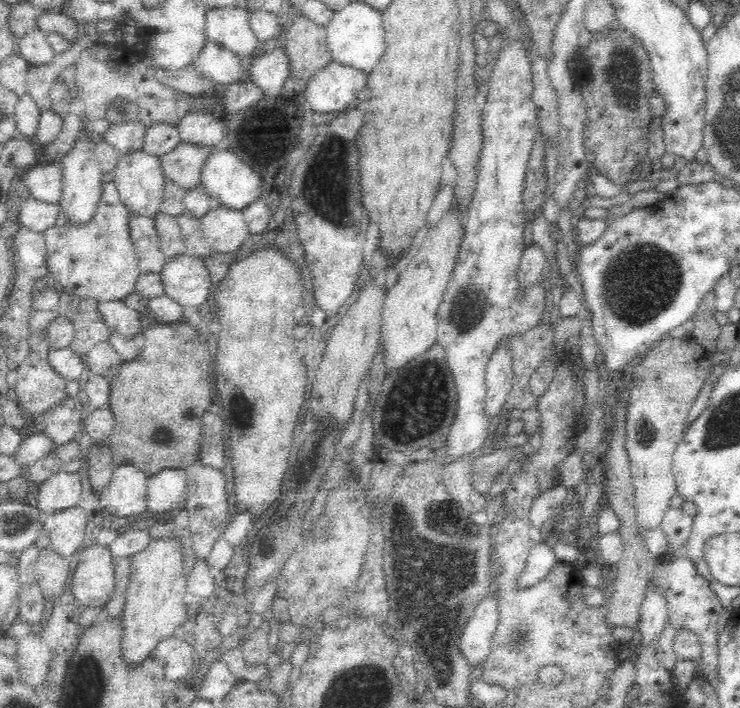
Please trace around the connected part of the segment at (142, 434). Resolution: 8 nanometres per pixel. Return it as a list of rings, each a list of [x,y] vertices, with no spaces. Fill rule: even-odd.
[[[155,321],[142,330],[145,333],[145,343],[141,348],[141,353],[138,355],[136,360],[132,362],[123,362],[118,369],[118,373],[111,378],[110,383],[110,404],[109,407],[113,410],[115,416],[114,430],[110,436],[106,437],[104,442],[106,442],[112,449],[113,463],[116,467],[122,465],[134,465],[138,467],[141,471],[146,472],[148,476],[152,476],[162,472],[163,468],[166,469],[184,469],[192,462],[196,462],[201,458],[201,448],[200,448],[200,418],[202,414],[208,410],[208,406],[213,408],[210,404],[210,396],[212,396],[212,386],[210,386],[210,355],[208,350],[202,346],[202,342],[198,339],[198,332],[192,328],[189,324],[184,324],[184,322],[175,323],[162,323]]]

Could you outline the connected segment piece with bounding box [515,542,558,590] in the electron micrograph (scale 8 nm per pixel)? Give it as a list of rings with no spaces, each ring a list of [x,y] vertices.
[[[540,542],[533,546],[524,568],[515,579],[515,588],[524,590],[538,585],[558,563],[551,542]]]

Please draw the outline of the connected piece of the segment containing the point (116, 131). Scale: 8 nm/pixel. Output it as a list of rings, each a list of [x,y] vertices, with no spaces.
[[[140,120],[116,122],[105,132],[105,143],[114,146],[121,156],[144,150],[147,126]]]

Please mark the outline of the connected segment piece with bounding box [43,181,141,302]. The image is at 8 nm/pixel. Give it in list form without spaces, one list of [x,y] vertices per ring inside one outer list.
[[[113,181],[103,185],[101,201],[88,228],[54,226],[44,232],[50,275],[68,294],[84,298],[93,296],[99,302],[123,300],[135,292],[141,275],[135,246],[129,236],[128,210],[120,201]]]

